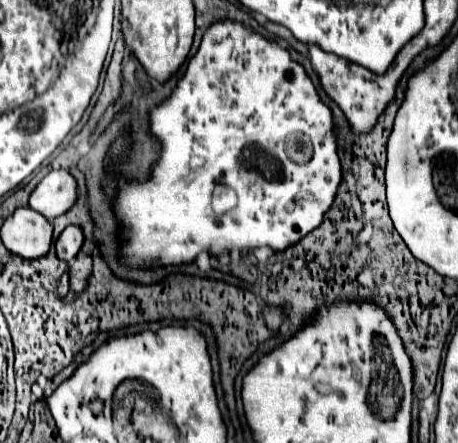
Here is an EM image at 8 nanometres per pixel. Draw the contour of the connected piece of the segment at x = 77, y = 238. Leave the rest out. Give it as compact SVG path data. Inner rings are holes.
M68 226L60 238L56 240L56 254L60 260L70 262L82 248L84 242L84 232L80 226Z

